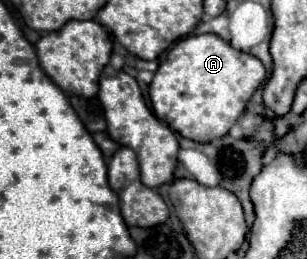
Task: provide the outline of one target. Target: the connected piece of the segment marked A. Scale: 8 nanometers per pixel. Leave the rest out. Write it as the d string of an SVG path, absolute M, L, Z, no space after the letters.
M194 34L178 40L168 50L148 94L154 114L172 130L196 142L212 142L228 134L264 78L264 64L256 56L234 50L216 34Z

